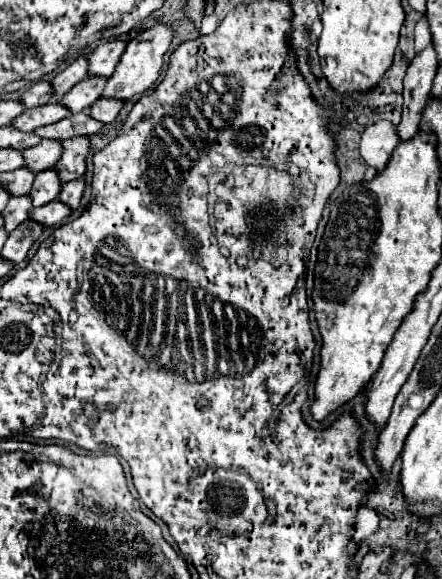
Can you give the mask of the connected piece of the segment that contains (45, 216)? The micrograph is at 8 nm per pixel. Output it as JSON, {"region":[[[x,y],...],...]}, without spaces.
{"region":[[[53,200],[53,202],[45,204],[45,206],[33,208],[33,212],[31,212],[29,218],[35,220],[35,222],[39,222],[41,226],[59,226],[59,224],[63,224],[69,218],[69,214],[71,214],[69,206],[65,206],[59,200]]]}

